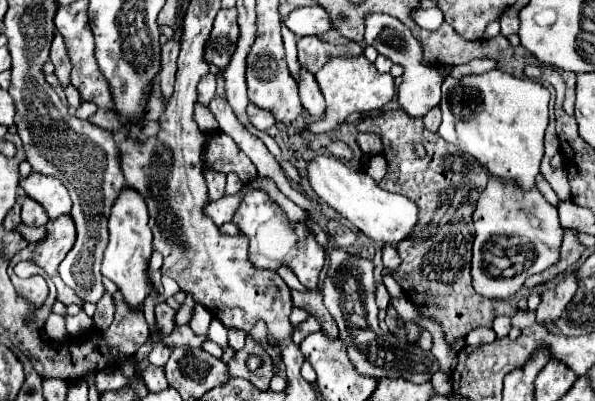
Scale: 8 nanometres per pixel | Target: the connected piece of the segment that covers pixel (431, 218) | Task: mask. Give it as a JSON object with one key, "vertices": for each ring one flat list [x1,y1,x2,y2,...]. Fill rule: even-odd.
{"vertices":[[403,109,367,115,357,127,359,131,379,133,383,139,383,155,389,167,379,185,417,201,419,207,419,221,413,235,397,245,403,263,391,273,403,287,405,297,425,317,433,317,441,323,447,343,465,337,479,325,491,327,497,315,513,317,515,309,509,303,477,295,469,277,471,245,475,237,471,215,489,179,485,169,473,159,445,159,451,153,451,145,437,133,427,131,423,117,409,117]]}

